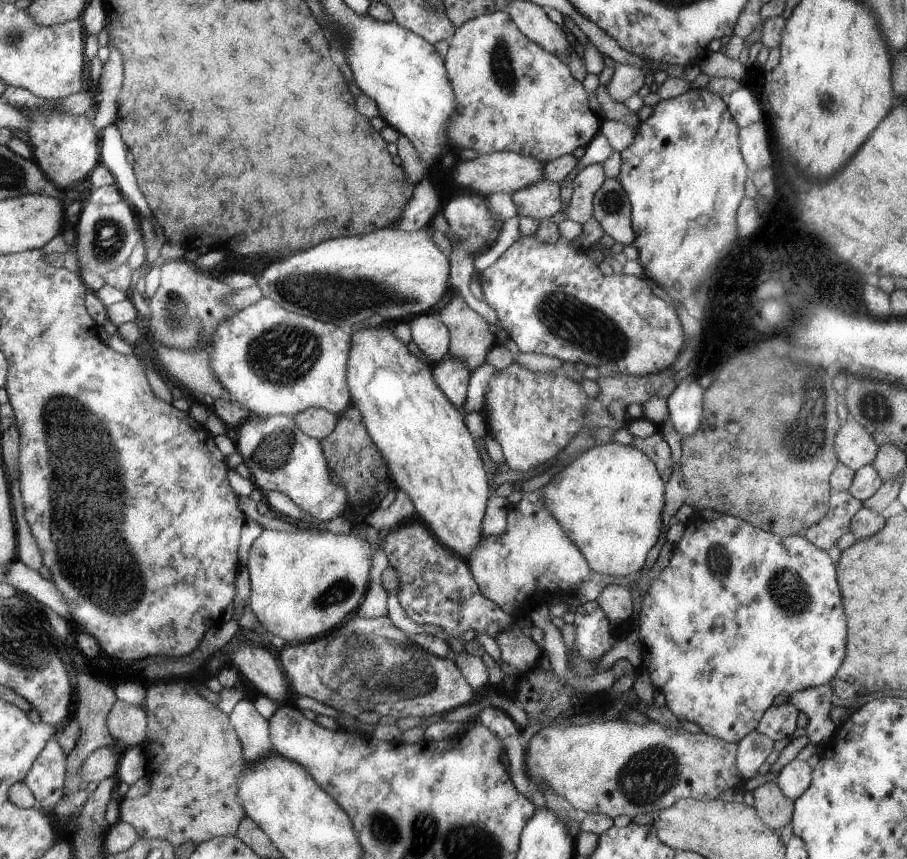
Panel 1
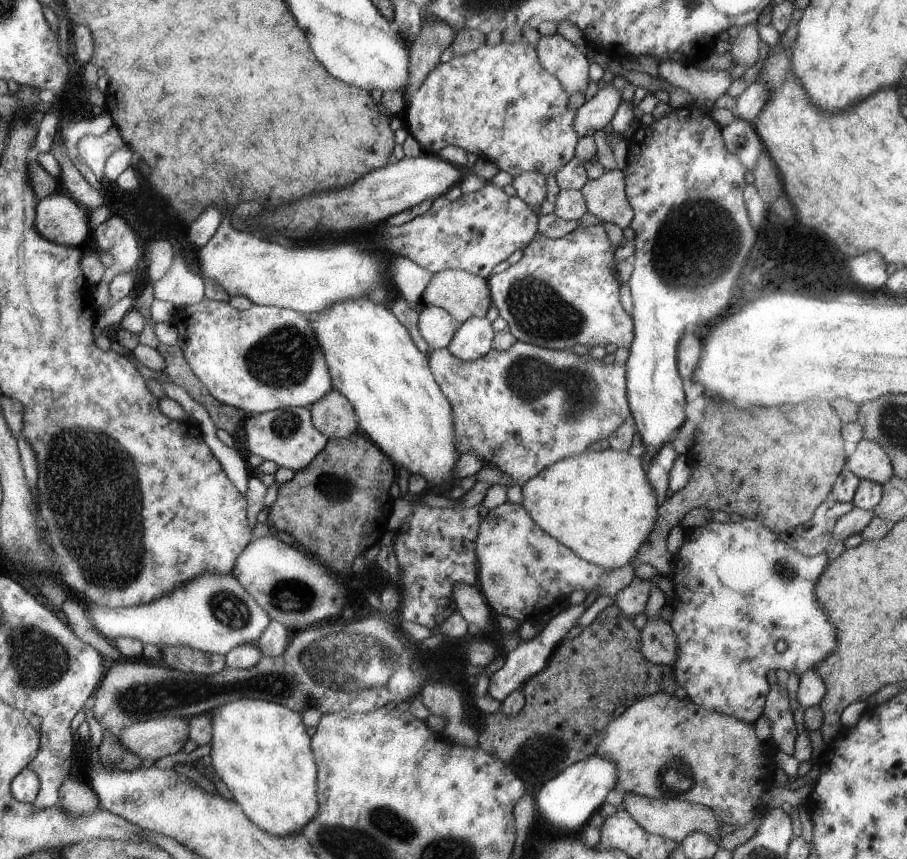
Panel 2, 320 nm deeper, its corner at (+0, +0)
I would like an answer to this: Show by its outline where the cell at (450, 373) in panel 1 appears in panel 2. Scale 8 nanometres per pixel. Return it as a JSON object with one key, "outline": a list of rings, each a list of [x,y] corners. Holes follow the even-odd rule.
{"outline":[[[472,317],[456,329],[447,346],[454,356],[473,361],[490,352],[495,332],[487,317]]]}

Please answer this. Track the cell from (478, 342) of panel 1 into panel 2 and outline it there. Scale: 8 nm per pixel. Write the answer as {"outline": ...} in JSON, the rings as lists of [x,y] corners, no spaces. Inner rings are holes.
{"outline":[[[448,269],[433,273],[428,286],[421,294],[424,305],[442,307],[450,313],[456,324],[466,323],[468,318],[485,317],[491,301],[491,291],[487,279],[460,269]]]}

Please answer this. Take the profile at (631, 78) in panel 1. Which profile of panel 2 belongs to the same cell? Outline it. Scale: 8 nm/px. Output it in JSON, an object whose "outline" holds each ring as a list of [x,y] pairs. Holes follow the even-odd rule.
{"outline":[[[609,84],[575,111],[573,127],[579,137],[593,135],[610,124],[622,100],[617,90]]]}

